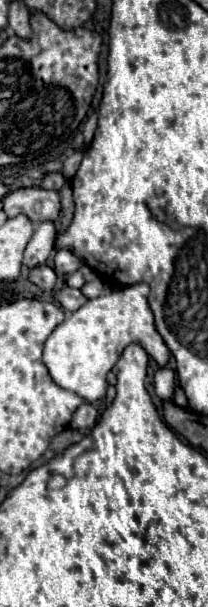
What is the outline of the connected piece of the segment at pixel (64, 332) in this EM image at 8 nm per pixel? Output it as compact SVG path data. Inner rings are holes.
M138 283L120 291L112 291L110 295L90 299L84 307L70 313L66 321L54 329L44 345L44 363L52 379L62 389L74 391L84 401L94 403L106 395L106 375L122 355L122 349L130 343L142 345L158 367L166 367L170 351L154 327L148 293L150 287L146 283Z

